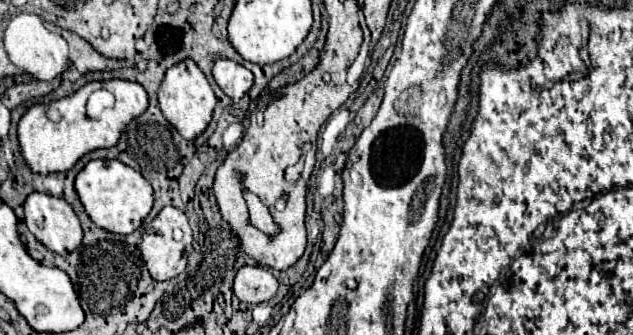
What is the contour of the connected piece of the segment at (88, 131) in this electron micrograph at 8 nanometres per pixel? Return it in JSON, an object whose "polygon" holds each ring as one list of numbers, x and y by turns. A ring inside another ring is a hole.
{"polygon":[[126,80,88,82,72,96,54,100,50,104,34,104,30,110,26,110,26,114,22,116,22,120,18,124,20,150,22,150,28,166,34,172,40,172,40,174,68,172,84,154,98,150,98,148,116,146,122,130,134,118,138,118,146,108,148,108,146,90,136,82,126,82],[100,88,112,92,116,98,116,104,102,118,88,118,88,114,86,114,88,96],[50,112,56,112,58,116,50,116],[54,118,58,118,58,120,54,120]]}

